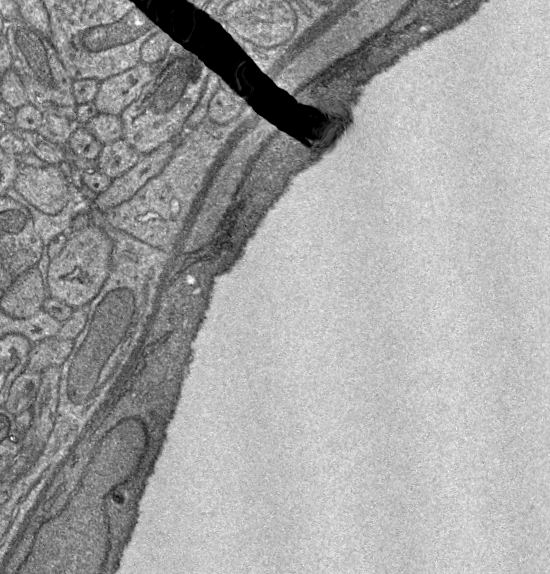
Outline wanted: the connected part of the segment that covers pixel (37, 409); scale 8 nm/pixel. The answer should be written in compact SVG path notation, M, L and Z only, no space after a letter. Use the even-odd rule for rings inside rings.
M50 366L41 373L41 383L31 406L34 448L31 463L43 450L54 427L58 406L61 366Z

